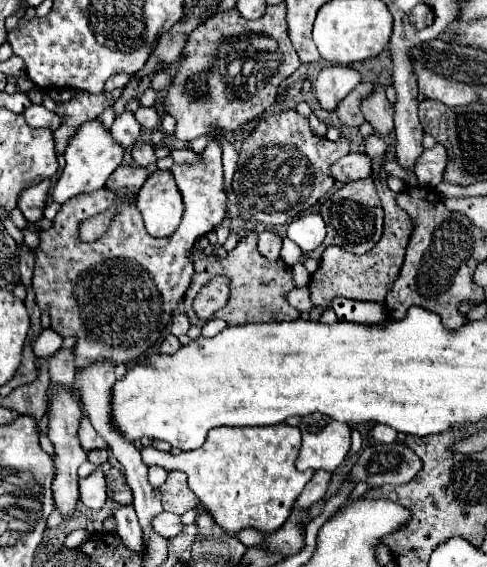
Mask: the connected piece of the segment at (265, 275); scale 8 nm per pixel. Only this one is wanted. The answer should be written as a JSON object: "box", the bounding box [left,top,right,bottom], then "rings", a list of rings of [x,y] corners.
{"box":[191,231,301,325],"rings":[[[249,231],[233,251],[227,253],[225,259],[217,255],[205,255],[199,249],[193,249],[191,253],[193,265],[195,265],[195,275],[193,279],[211,279],[213,275],[227,275],[231,279],[231,299],[225,305],[225,309],[219,309],[215,317],[227,321],[227,325],[241,325],[241,323],[269,323],[269,321],[293,321],[301,313],[293,309],[287,303],[287,293],[295,289],[293,281],[293,271],[291,267],[277,259],[269,261],[261,257],[257,251],[257,231]]]}

